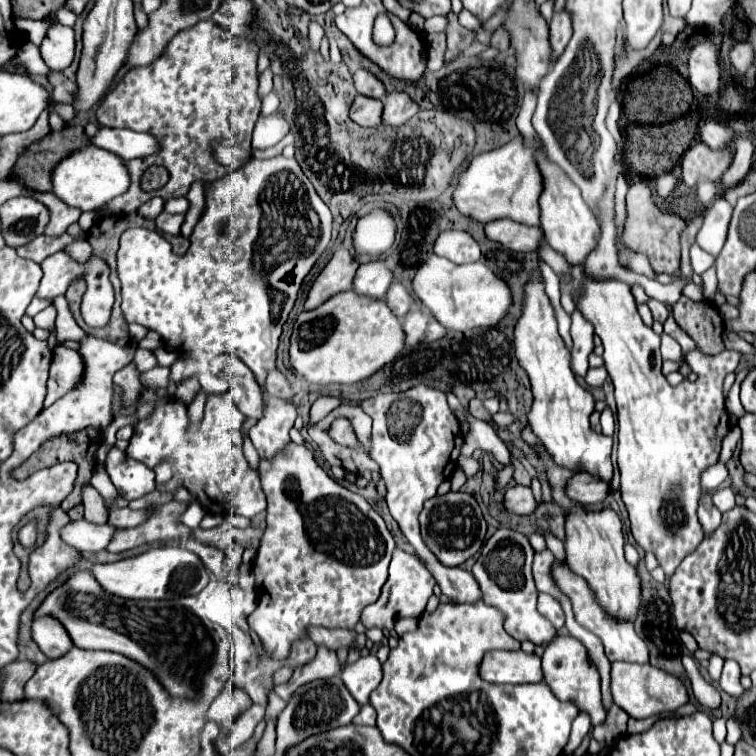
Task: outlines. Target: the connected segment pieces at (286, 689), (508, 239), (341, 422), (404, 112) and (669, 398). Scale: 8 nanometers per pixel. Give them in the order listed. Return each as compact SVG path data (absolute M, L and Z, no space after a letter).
M318 646L317 648L317 657L303 665L303 667L297 667L293 677L283 683L283 685L277 685L277 693L281 699L289 701L289 697L293 695L293 691L313 679L327 679L327 677L333 677L341 671L341 663L337 659L337 653L327 649L325 646Z
M497 219L485 223L485 235L489 241L497 241L511 251L537 251L543 231L539 227L529 227L515 223L513 219Z
M343 417L337 419L337 421L333 421L333 425L331 425L331 437L335 441L357 441L355 439L355 433L351 431L349 421L343 419Z
M391 91L387 93L383 101L383 123L391 127L399 127L407 123L415 113L419 113L419 107L409 99L403 91Z
M573 265L569 271L569 277L563 283L571 285L571 295L575 301L575 307L581 311L581 315L593 323L595 333L601 337L605 353L605 367L609 371L609 377L615 385L615 401L619 411L619 449L617 449L617 463L621 471L621 497L629 511L631 521L631 533L639 547L645 551L655 553L659 559L659 565L665 569L665 575L671 577L679 563L697 549L697 545L703 541L703 531L699 527L697 508L701 487L699 477L701 473L715 465L719 461L721 453L721 441L729 431L729 413L725 409L723 401L723 379L727 373L735 371L741 353L737 351L721 351L719 355L699 355L697 359L697 375L699 379L695 383L681 381L677 387L671 387L667 379L661 375L661 337L647 327L635 305L635 297L631 293L631 287L627 283L621 283L617 279L591 279L585 275L581 265Z

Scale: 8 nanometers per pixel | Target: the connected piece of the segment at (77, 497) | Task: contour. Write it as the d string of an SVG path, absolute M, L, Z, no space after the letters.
M83 429L83 431L75 431L75 433L71 433L71 435L59 435L59 437L55 437L55 439L49 439L43 447L41 447L41 451L37 451L37 453L33 453L25 463L21 463L15 471L13 471L13 477L15 479L25 479L29 473L33 473L35 469L43 469L43 467L49 467L49 465L55 465L55 463L61 463L61 461L75 461L77 463L77 481L75 481L75 489L71 491L71 495L67 495L67 499L62 501L61 509L63 511L69 511L73 505L77 505L77 503L81 503L81 485L83 483L89 483L89 479L91 479L91 471L93 471L93 467L95 467L95 457L93 457L93 453L95 453L95 449L97 449L97 445L99 445L99 439L101 435L99 435L99 431L97 429Z

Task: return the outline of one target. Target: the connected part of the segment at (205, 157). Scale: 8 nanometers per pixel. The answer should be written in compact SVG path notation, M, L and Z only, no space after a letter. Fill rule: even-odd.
M211 19L197 23L195 27L181 31L175 35L175 39L171 39L171 43L167 45L165 53L151 63L149 67L139 67L129 71L99 103L97 107L97 123L101 127L127 127L133 131L141 131L141 133L149 133L153 135L157 141L163 141L163 145L159 145L159 151L155 155L149 157L141 157L141 159L131 159L125 161L125 167L131 175L131 187L127 189L127 193L117 195L115 199L111 199L111 203L107 207L101 207L95 213L101 211L111 211L111 213L133 213L137 211L137 207L141 207L145 201L153 199L153 197L163 197L163 199L171 199L171 197L185 197L189 187L195 181L215 181L215 179L223 179L223 175L231 173L229 167L219 165L213 155L211 155L211 141L213 139L221 139L221 137L239 137L243 141L245 147L245 157L251 151L251 133L253 127L257 123L259 111L261 111L261 97L257 93L259 89L259 71L257 71L257 55L259 55L259 45L253 39L245 39L245 37L235 37L231 31L227 31L225 27L213 23ZM151 165L161 165L169 171L169 181L163 189L159 191L151 191L145 193L139 187L139 179L143 175L143 171Z

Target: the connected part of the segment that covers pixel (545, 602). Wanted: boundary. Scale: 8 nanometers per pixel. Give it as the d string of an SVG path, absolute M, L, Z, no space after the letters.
M541 593L539 595L539 605L537 605L539 613L545 615L557 629L563 629L565 625L565 615L563 615L563 609L559 605L559 601L555 601L551 595L545 595Z

